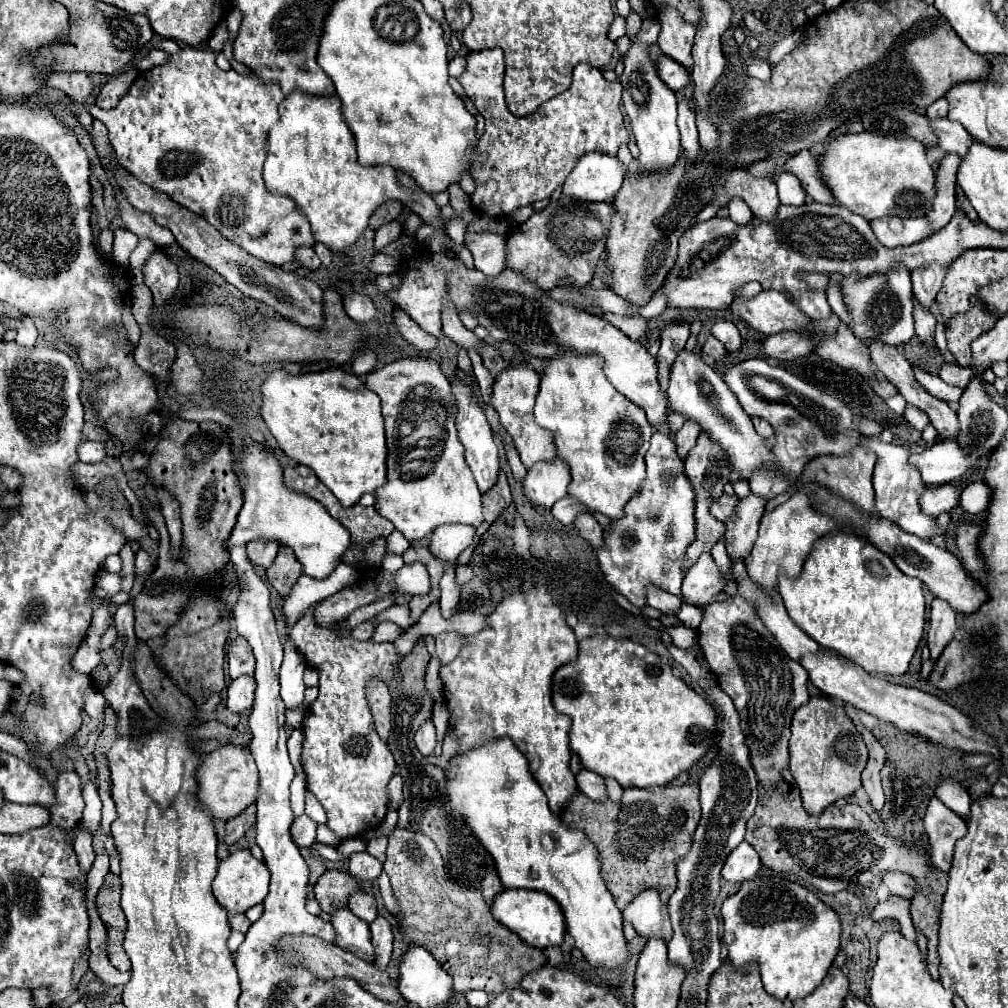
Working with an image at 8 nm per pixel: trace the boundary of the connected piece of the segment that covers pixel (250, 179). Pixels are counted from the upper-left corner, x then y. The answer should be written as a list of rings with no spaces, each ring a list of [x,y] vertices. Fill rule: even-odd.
[[[182,47],[180,53],[172,53],[166,63],[138,73],[114,109],[104,111],[92,105],[88,111],[108,127],[110,145],[116,151],[118,163],[140,183],[166,193],[178,205],[204,217],[228,241],[246,249],[246,253],[280,267],[292,261],[296,247],[314,245],[310,225],[306,225],[306,217],[294,209],[294,201],[270,193],[262,181],[266,139],[270,127],[278,121],[280,101],[282,91],[276,81],[262,81],[254,73],[240,75],[234,69],[222,71],[214,63],[212,49]]]

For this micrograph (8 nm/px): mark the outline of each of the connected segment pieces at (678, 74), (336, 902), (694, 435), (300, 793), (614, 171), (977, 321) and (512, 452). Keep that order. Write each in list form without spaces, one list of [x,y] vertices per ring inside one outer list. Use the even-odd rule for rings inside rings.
[[[662,55],[656,61],[656,71],[658,77],[672,89],[672,91],[680,91],[682,87],[686,87],[690,83],[690,73],[686,73],[686,69],[682,69],[682,65],[676,65],[674,59]]]
[[[326,871],[314,885],[316,901],[324,913],[334,913],[348,907],[350,893],[362,891],[362,883],[344,871]]]
[[[686,421],[684,427],[674,435],[674,443],[676,443],[676,455],[684,461],[688,457],[688,451],[696,445],[698,439],[698,425],[694,425],[694,421]]]
[[[296,775],[290,785],[290,801],[292,801],[292,815],[298,819],[298,815],[304,813],[304,777]]]
[[[586,153],[578,165],[572,169],[572,173],[566,177],[562,185],[562,193],[566,197],[578,197],[582,201],[610,201],[618,193],[628,169],[618,161],[618,157],[606,155],[606,153]]]
[[[970,299],[970,303],[972,309],[964,315],[956,315],[946,329],[948,349],[962,367],[970,365],[970,341],[986,333],[986,329],[992,329],[994,321],[998,319],[998,315],[984,309],[976,299]]]
[[[504,445],[504,449],[506,449],[506,459],[508,459],[508,465],[510,465],[510,469],[512,469],[512,475],[514,475],[516,479],[522,479],[522,477],[518,475],[518,471],[526,471],[526,467],[522,465],[522,461],[520,461],[520,457],[518,457],[518,451],[516,451],[512,445]]]

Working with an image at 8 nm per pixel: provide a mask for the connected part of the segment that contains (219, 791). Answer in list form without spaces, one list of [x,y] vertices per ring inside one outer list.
[[[226,745],[208,755],[204,755],[198,767],[198,799],[212,811],[216,819],[228,821],[238,817],[248,805],[256,803],[260,789],[258,789],[258,769],[254,757],[244,745]]]

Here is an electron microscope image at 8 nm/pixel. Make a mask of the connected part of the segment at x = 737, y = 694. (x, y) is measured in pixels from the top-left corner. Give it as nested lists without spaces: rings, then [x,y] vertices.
[[[740,593],[712,603],[698,627],[698,643],[704,659],[714,673],[718,687],[734,701],[740,715],[740,727],[746,735],[746,747],[758,783],[764,791],[770,791],[782,781],[782,773],[790,765],[790,723],[794,711],[810,699],[808,671],[792,661],[778,643],[756,643],[756,635],[770,637],[770,631],[760,623],[754,607]]]

